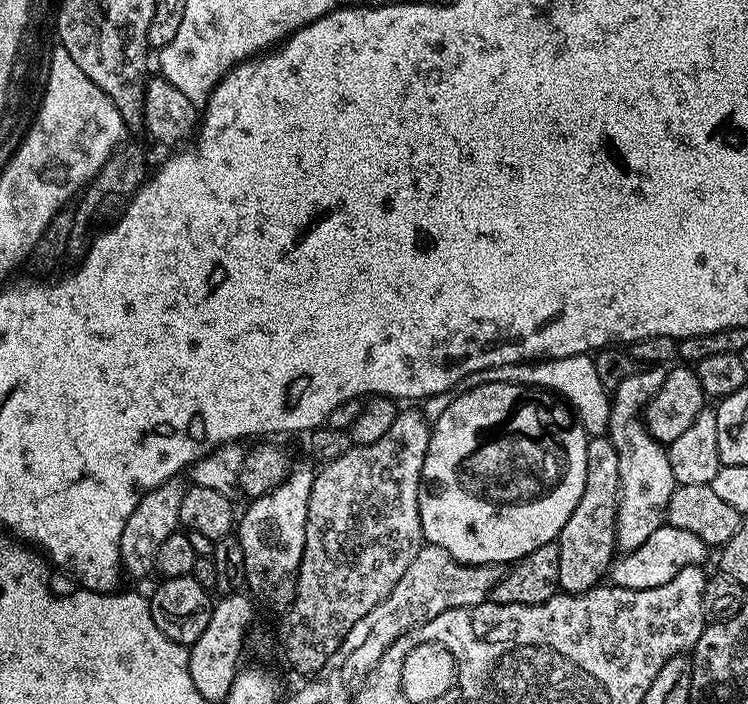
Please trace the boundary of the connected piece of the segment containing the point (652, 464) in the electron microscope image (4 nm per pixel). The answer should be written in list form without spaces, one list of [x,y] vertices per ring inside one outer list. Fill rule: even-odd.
[[[644,366],[630,374],[622,386],[614,390],[610,403],[610,422],[607,437],[614,442],[618,450],[618,474],[620,475],[620,501],[616,515],[616,547],[631,550],[642,546],[654,530],[662,527],[666,520],[668,503],[678,487],[674,470],[670,470],[670,458],[665,445],[659,444],[648,429],[640,415],[645,403],[652,399],[668,376],[664,366]]]

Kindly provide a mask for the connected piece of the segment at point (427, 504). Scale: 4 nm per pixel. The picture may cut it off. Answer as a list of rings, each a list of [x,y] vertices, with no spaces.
[[[490,382],[488,385],[474,386],[472,390],[466,390],[460,395],[453,395],[453,402],[442,412],[442,416],[434,421],[431,429],[432,437],[426,450],[426,462],[422,466],[420,485],[420,521],[427,543],[442,546],[446,554],[463,564],[508,566],[526,554],[538,550],[538,546],[546,546],[559,537],[562,526],[566,526],[566,518],[574,514],[574,506],[578,506],[578,498],[582,498],[582,490],[586,486],[586,446],[590,439],[567,403],[561,402],[547,390],[537,390],[535,387],[510,382]]]

